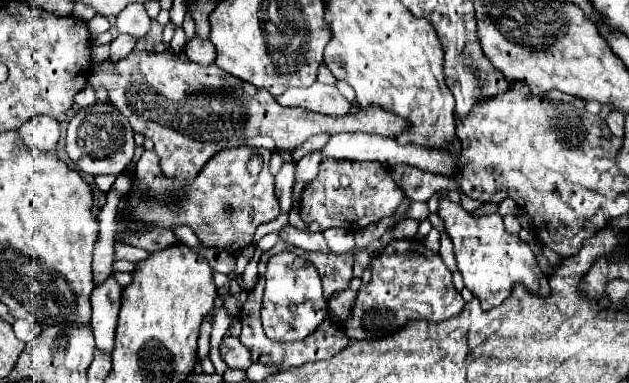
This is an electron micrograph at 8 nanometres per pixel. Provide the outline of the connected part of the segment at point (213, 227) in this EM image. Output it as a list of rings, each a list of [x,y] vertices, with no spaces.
[[[248,146],[220,150],[214,158],[210,158],[210,162],[206,162],[206,170],[202,170],[194,182],[182,182],[178,178],[166,178],[160,170],[158,154],[146,150],[136,164],[136,178],[122,206],[124,218],[132,228],[136,224],[162,228],[186,224],[206,248],[224,248],[228,252],[246,248],[252,242],[256,228],[280,214],[278,198],[274,194],[274,176],[268,170],[272,152],[264,148],[260,150],[264,166],[258,176],[252,176],[246,170],[246,162],[252,152],[258,150]]]

